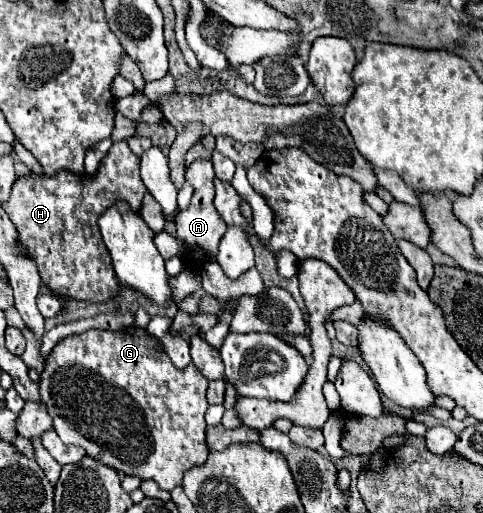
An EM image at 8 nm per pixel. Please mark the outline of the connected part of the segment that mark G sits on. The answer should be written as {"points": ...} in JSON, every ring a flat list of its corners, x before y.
{"points":[[130,326,130,328,122,328,122,330,86,330,78,336,66,336,62,338,50,352,50,356,46,358,46,366,40,374,40,400,42,404,46,406,40,406,40,404,32,404,32,402,26,402,24,408,20,410,18,418,16,418,16,430,20,436,24,438,36,438,36,436,42,436,46,430,52,428,52,420,54,420,54,430,56,434,60,436,60,440,64,444,72,444,72,446,80,446,86,450,88,456,96,458,98,462,106,464,106,466,112,466,114,470,126,474,126,476,138,476,140,480,154,480,162,490,172,490,176,486,182,484,182,478,184,478,184,472,188,468,194,468,194,466,200,466,204,464,204,460,208,458,210,450,208,450,208,444,206,444,206,422,204,422,204,414,206,414,206,408,208,408,208,402,206,402,206,388,208,388,208,380,200,374,200,370,190,364,188,368,184,370,178,370,172,366,172,362,168,360,166,352,162,350,162,344,160,340,156,340,154,336,150,336,144,328,138,328,138,326]]}

